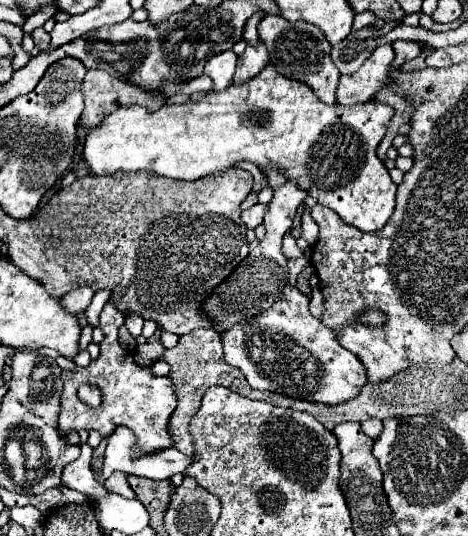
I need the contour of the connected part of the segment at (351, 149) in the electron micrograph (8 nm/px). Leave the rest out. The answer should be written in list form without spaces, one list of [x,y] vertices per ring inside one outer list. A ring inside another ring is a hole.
[[[267,65],[249,83],[231,85],[225,91],[209,91],[199,101],[189,101],[185,105],[165,103],[157,111],[147,111],[145,107],[119,107],[117,111],[103,117],[99,125],[89,129],[83,145],[83,163],[89,175],[115,175],[115,173],[157,173],[161,177],[195,181],[207,175],[223,173],[239,163],[253,163],[263,175],[269,171],[281,173],[285,179],[299,183],[319,205],[325,205],[339,213],[339,217],[365,231],[379,231],[395,209],[395,189],[387,167],[377,157],[375,149],[387,133],[387,125],[395,109],[387,103],[359,103],[359,105],[325,105],[317,101],[313,89],[305,83],[281,77]]]

